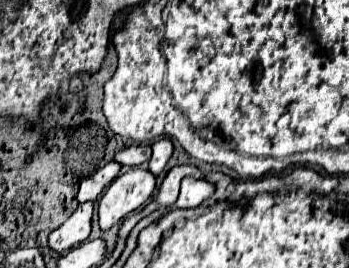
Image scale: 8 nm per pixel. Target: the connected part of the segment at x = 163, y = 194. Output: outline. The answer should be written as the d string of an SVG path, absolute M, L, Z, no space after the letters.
M175 166L175 168L171 168L169 174L165 176L157 196L153 198L155 210L175 204L175 200L179 196L179 184L185 176L201 176L201 170L197 166Z

